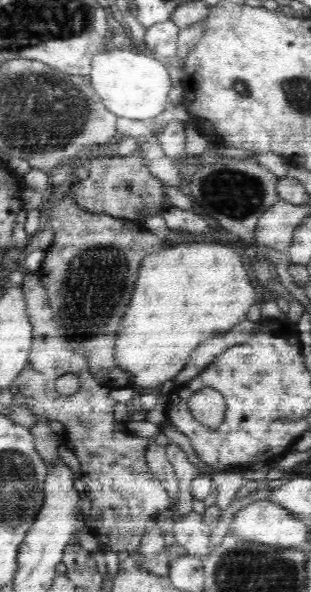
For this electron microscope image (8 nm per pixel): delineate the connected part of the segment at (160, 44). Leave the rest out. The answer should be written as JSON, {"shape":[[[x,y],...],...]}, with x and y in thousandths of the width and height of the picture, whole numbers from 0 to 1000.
{"shape":[[[553,32],[482,44],[463,61],[466,81],[495,88],[508,98],[559,100],[569,90],[576,47]]]}

